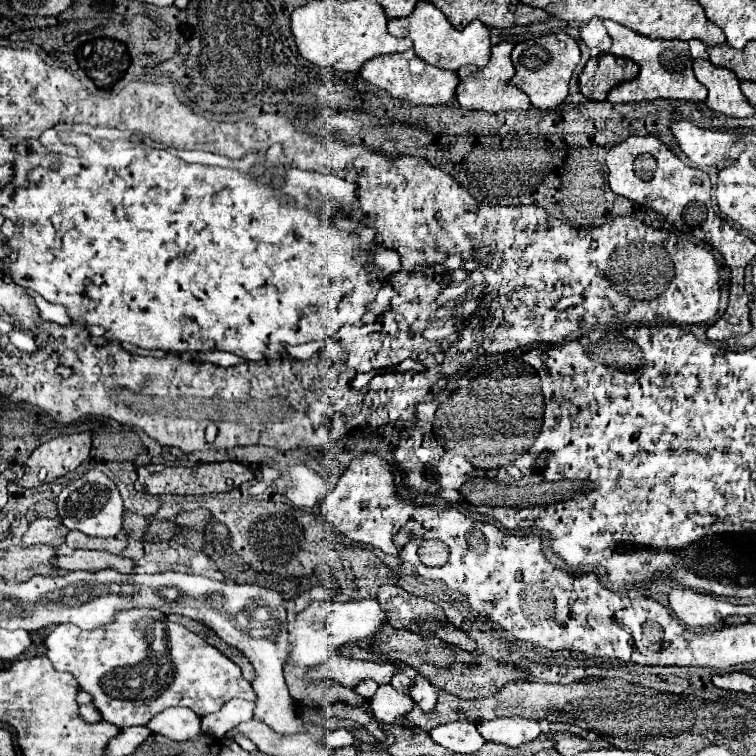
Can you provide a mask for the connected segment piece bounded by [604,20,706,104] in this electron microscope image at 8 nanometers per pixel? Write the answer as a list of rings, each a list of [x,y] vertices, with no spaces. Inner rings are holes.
[[[604,20],[604,26],[612,38],[612,54],[620,58],[630,58],[640,66],[640,74],[626,82],[618,84],[620,88],[612,88],[608,94],[610,104],[628,104],[628,102],[648,102],[648,100],[686,100],[686,102],[704,102],[706,88],[696,80],[692,72],[692,58],[688,50],[688,42],[682,40],[650,40],[624,28],[612,20]]]

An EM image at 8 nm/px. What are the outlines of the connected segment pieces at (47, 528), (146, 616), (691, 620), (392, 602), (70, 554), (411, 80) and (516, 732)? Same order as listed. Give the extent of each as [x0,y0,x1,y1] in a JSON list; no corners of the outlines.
[[24,518,68,548],[46,608,256,728],[668,588,740,628],[378,584,476,652],[52,550,134,572],[360,50,458,106],[478,716,542,746]]

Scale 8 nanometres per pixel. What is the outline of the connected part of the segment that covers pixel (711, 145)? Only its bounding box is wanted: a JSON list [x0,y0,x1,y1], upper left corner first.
[672,120,726,166]

